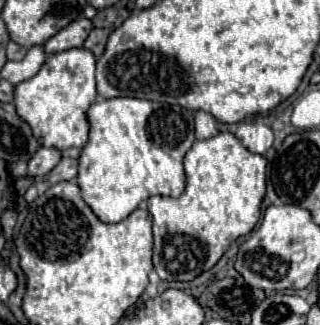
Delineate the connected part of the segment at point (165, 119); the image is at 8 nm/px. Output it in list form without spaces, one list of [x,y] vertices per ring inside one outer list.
[[[136,97],[96,101],[86,111],[90,133],[78,157],[82,199],[104,223],[120,223],[152,195],[178,197],[186,187],[182,159],[194,143],[194,113]]]

